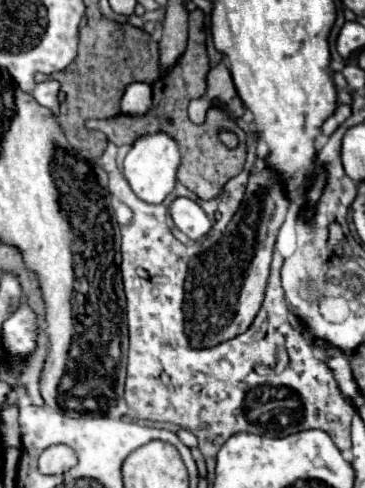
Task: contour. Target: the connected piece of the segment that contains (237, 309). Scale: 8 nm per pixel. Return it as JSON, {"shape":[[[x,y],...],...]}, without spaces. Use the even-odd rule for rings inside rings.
{"shape":[[[253,169],[243,203],[219,241],[215,241],[215,237],[203,241],[205,249],[189,261],[183,315],[185,335],[193,349],[215,347],[251,327],[263,303],[271,253],[277,231],[285,221],[287,207],[289,201],[283,195],[279,177],[271,169],[263,169],[259,175]]]}

